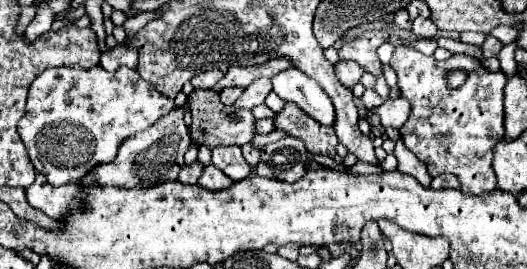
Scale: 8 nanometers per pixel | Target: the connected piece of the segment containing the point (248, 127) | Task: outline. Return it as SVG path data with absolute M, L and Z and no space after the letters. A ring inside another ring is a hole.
M194 91L190 95L190 113L192 113L192 125L190 125L190 137L196 145L208 145L214 149L216 145L246 145L252 141L256 129L254 129L254 115L248 109L238 109L238 107L226 107L222 105L220 97L212 91Z

